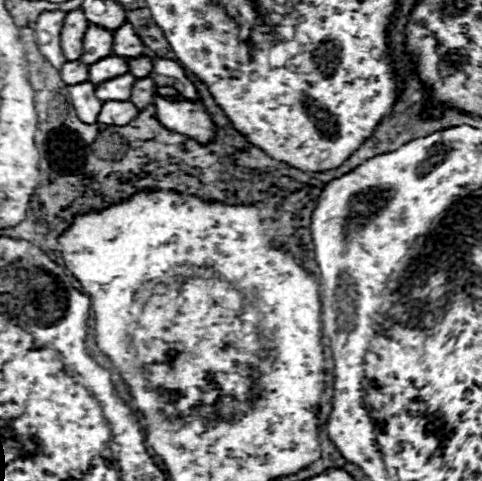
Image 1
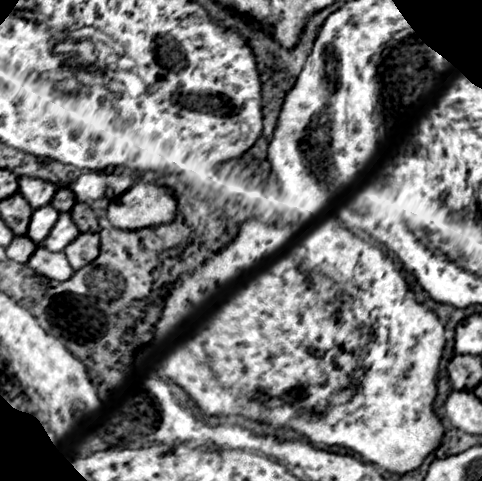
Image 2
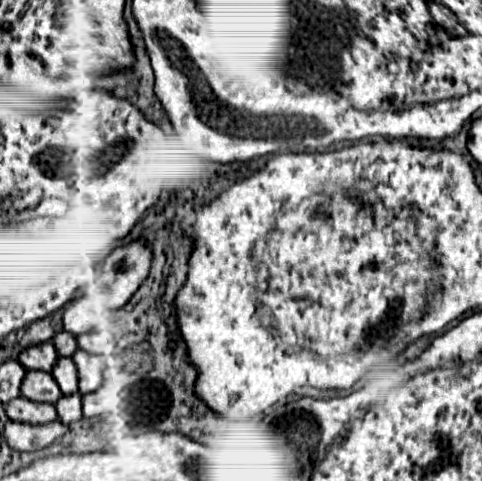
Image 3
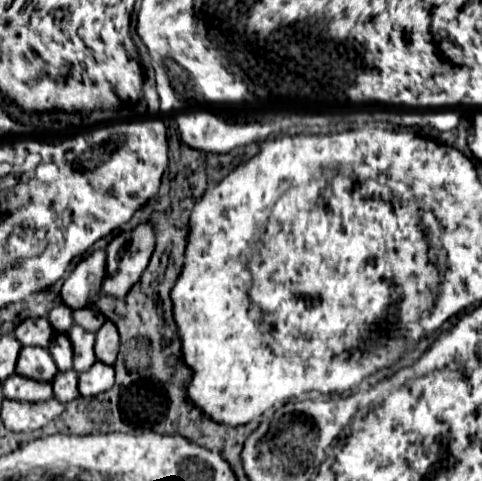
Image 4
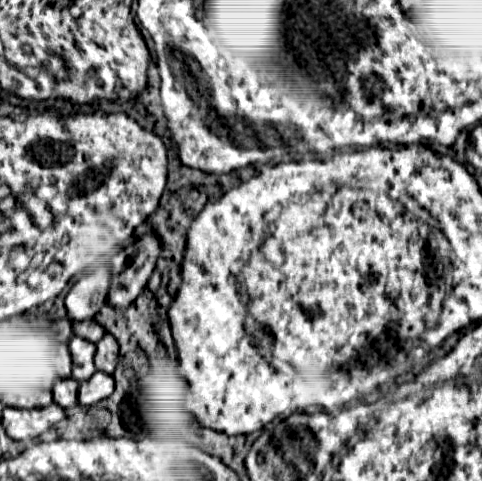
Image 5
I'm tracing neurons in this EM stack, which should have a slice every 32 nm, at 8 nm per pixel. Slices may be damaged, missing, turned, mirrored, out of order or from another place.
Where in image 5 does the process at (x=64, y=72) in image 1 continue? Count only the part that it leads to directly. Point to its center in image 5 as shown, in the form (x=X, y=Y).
(x=66, y=392)

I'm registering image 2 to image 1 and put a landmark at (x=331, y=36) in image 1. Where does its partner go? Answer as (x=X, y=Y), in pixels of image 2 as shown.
(x=158, y=36)

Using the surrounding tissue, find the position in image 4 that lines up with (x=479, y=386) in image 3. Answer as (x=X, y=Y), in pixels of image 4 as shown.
(x=478, y=387)

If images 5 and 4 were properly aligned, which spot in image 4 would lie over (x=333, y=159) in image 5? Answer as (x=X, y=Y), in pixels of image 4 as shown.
(x=332, y=132)

